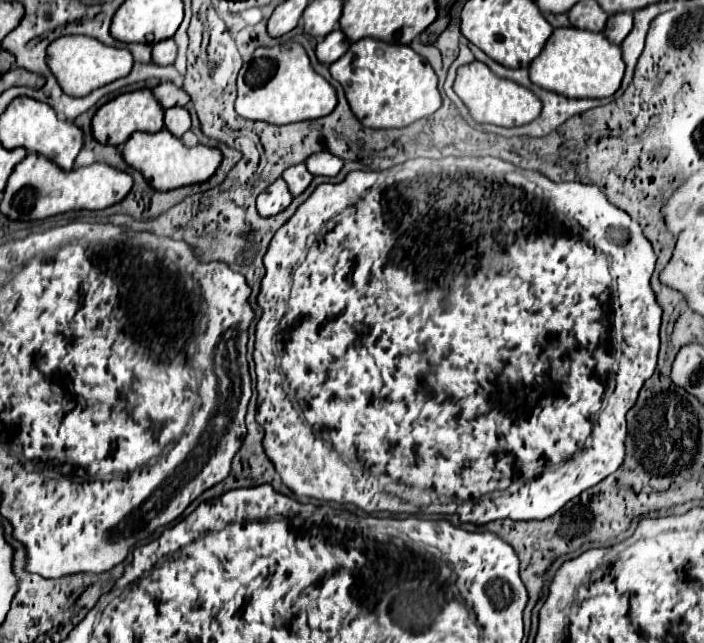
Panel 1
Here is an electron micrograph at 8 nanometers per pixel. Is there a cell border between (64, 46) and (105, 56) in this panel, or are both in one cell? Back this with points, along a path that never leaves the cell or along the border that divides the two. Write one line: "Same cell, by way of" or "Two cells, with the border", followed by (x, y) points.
Same cell, by way of (85, 44)

